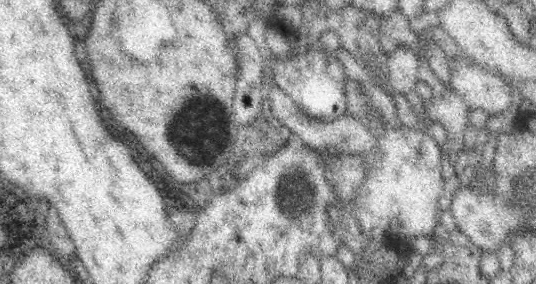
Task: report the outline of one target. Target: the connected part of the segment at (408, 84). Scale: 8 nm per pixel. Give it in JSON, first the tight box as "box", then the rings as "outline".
{"box":[386,46,418,96],"outline":[[[400,46],[387,54],[386,79],[391,90],[406,96],[415,88],[418,80],[418,54],[411,47]]]}

